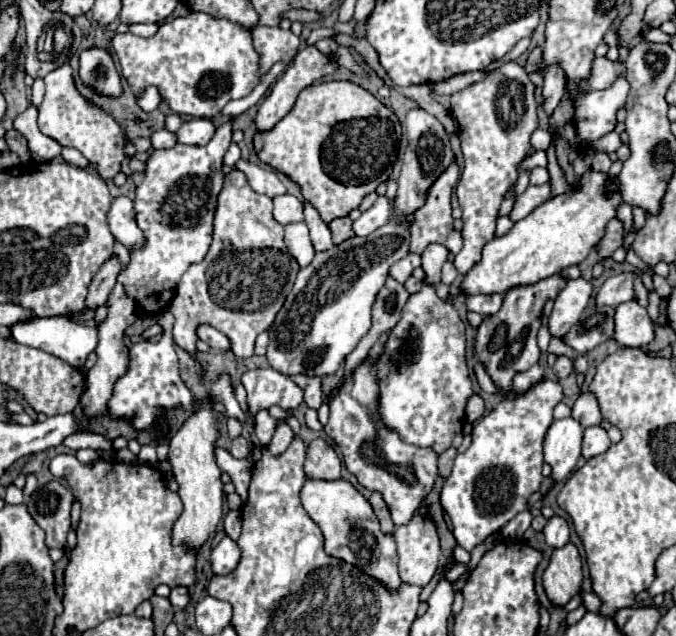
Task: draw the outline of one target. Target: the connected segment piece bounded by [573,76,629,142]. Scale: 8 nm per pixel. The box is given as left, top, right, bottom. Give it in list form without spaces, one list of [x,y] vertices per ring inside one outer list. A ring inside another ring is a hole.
[[[617,78],[613,86],[605,90],[587,90],[575,102],[575,128],[583,142],[593,142],[611,132],[617,124],[615,114],[625,106],[629,94],[629,82],[625,78]]]

